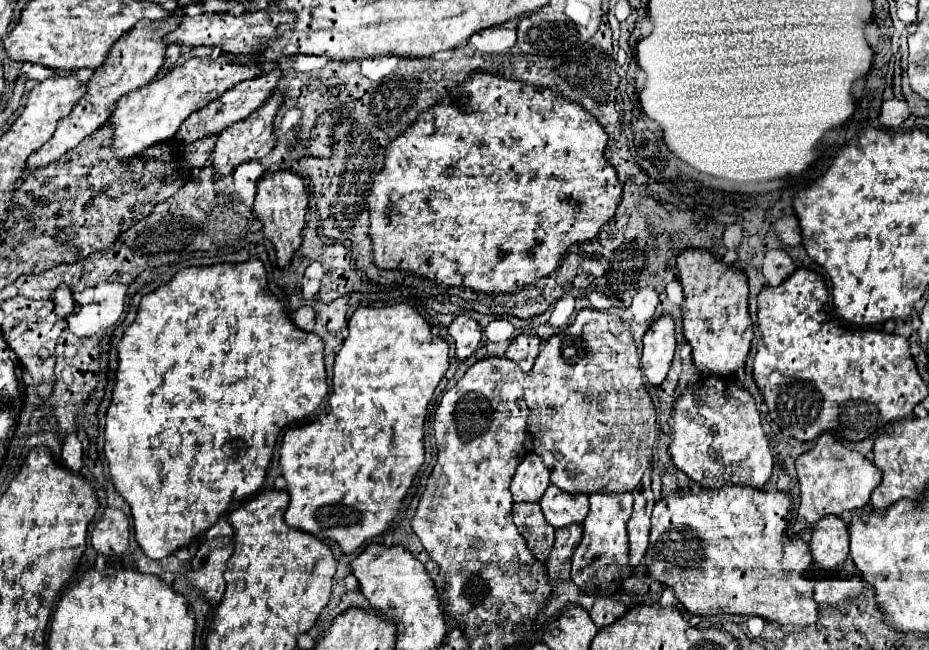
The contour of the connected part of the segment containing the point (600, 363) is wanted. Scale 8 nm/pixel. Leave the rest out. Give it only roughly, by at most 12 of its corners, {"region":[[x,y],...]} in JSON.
{"region":[[582,308],[523,382],[554,486],[632,492],[656,410],[630,324]]}

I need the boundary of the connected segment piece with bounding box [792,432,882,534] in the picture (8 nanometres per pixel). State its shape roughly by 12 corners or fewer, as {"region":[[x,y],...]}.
{"region":[[828,432],[798,456],[796,534],[864,508],[882,474]]}

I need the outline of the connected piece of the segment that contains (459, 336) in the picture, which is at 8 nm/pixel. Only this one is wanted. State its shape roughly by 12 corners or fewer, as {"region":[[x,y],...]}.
{"region":[[470,316],[450,324],[456,358],[466,360],[480,344],[480,326]]}

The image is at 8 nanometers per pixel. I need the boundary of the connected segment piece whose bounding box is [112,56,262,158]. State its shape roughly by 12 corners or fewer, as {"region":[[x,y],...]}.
{"region":[[190,58],[120,98],[118,158],[172,138],[258,62]]}

